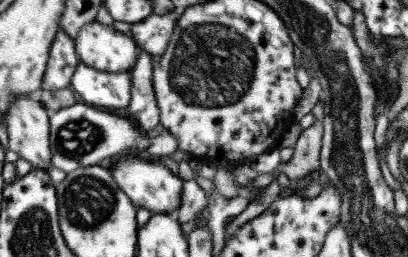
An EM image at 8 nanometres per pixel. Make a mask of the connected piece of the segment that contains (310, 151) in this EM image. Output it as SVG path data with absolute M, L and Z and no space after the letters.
M323 122L315 123L304 129L294 145L291 159L283 161L280 172L291 180L302 178L313 170L320 170L320 149L324 134Z

